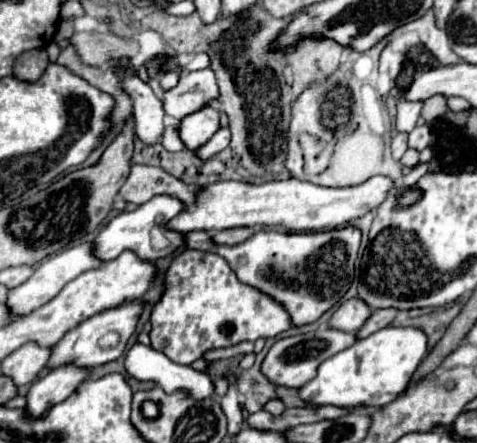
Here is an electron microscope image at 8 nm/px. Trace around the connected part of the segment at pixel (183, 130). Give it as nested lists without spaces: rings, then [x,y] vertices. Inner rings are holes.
[[[204,105],[202,109],[198,109],[198,113],[190,113],[180,121],[178,135],[182,143],[190,151],[194,151],[200,145],[204,145],[220,129],[218,121],[220,121],[220,115],[214,109],[214,105]]]

